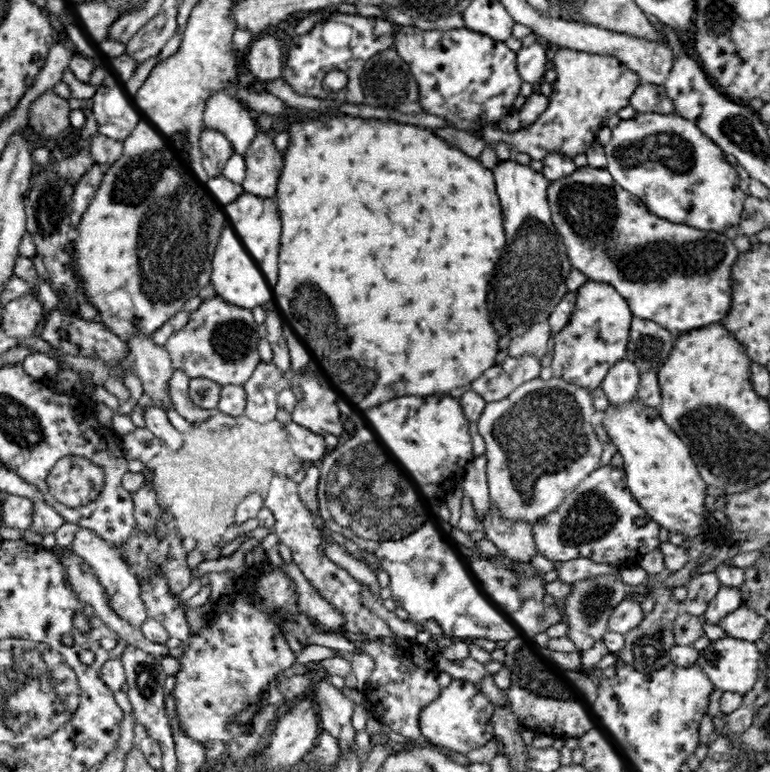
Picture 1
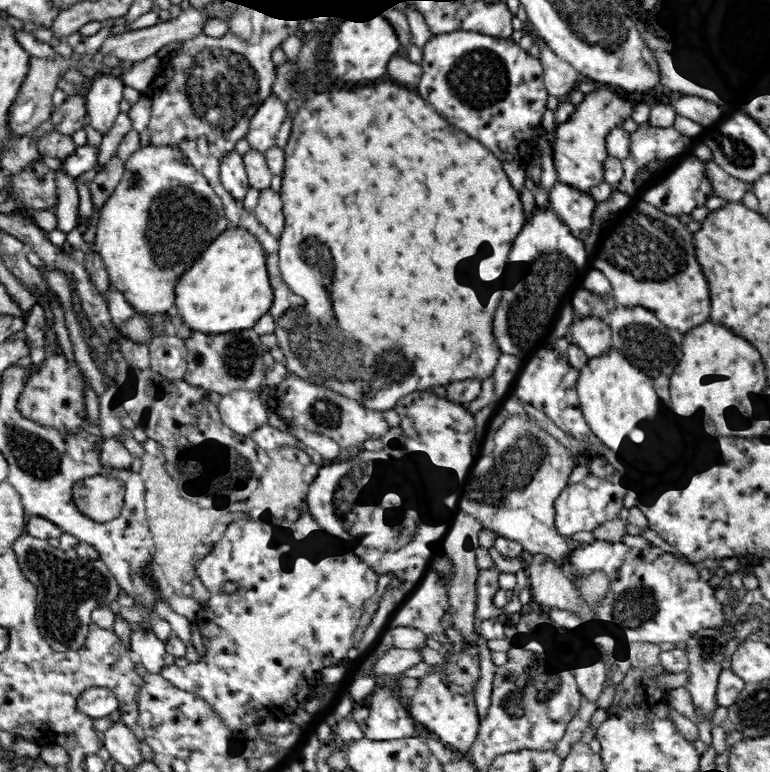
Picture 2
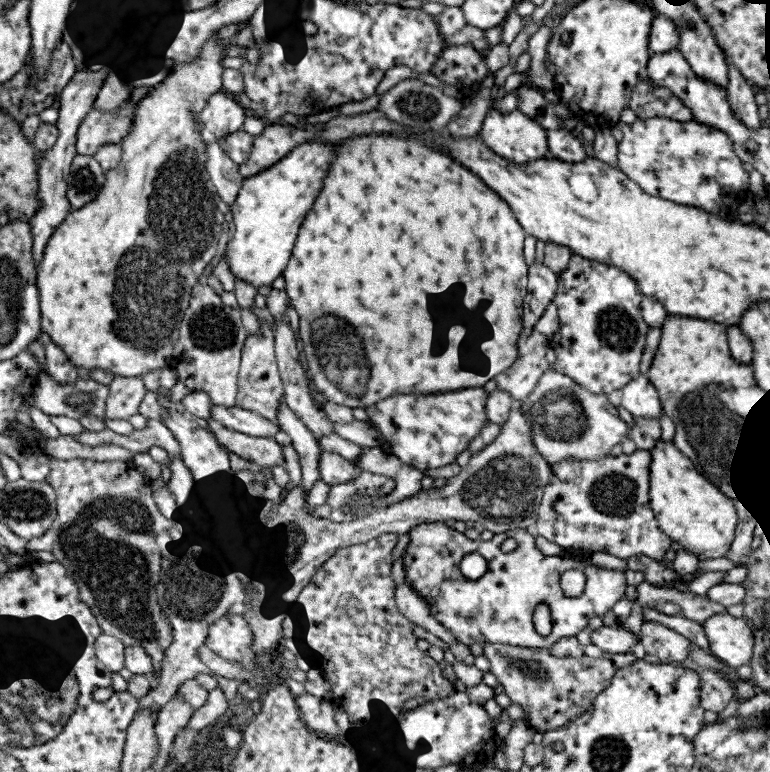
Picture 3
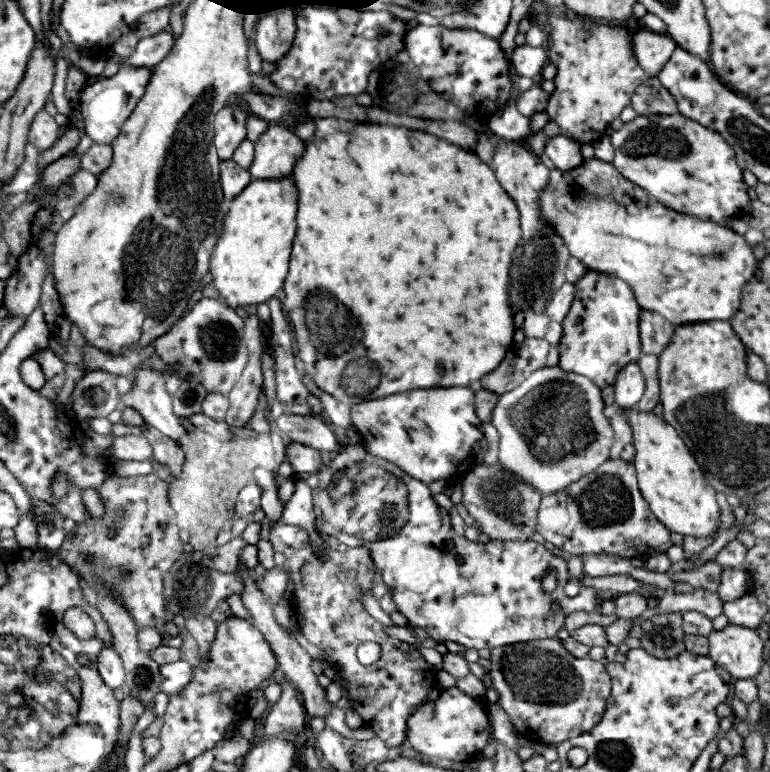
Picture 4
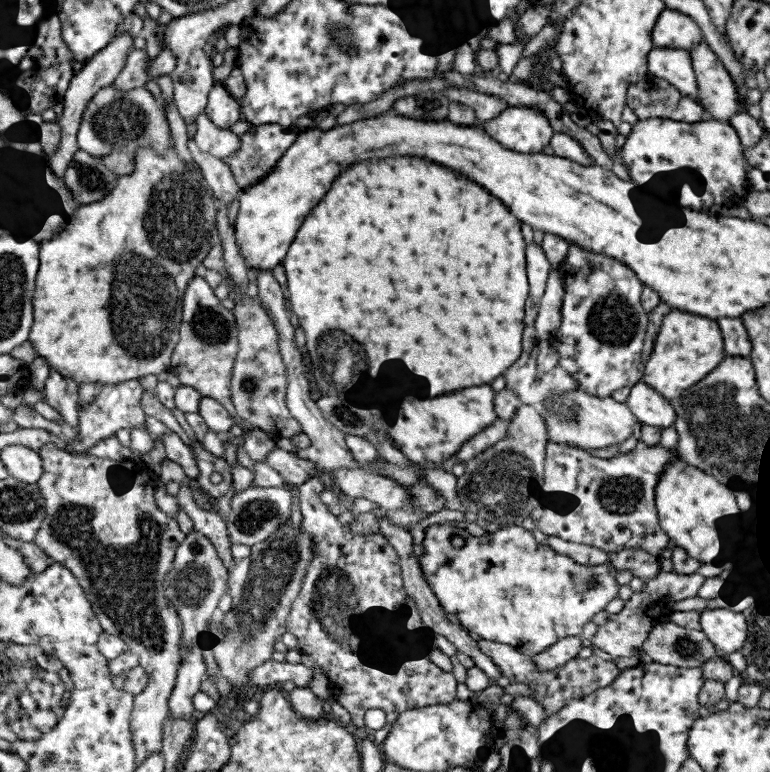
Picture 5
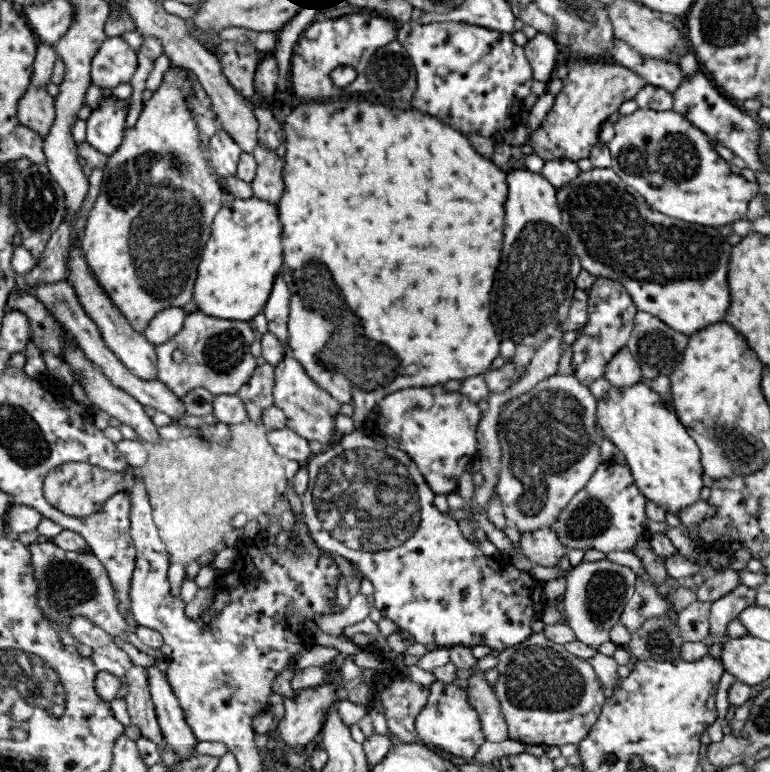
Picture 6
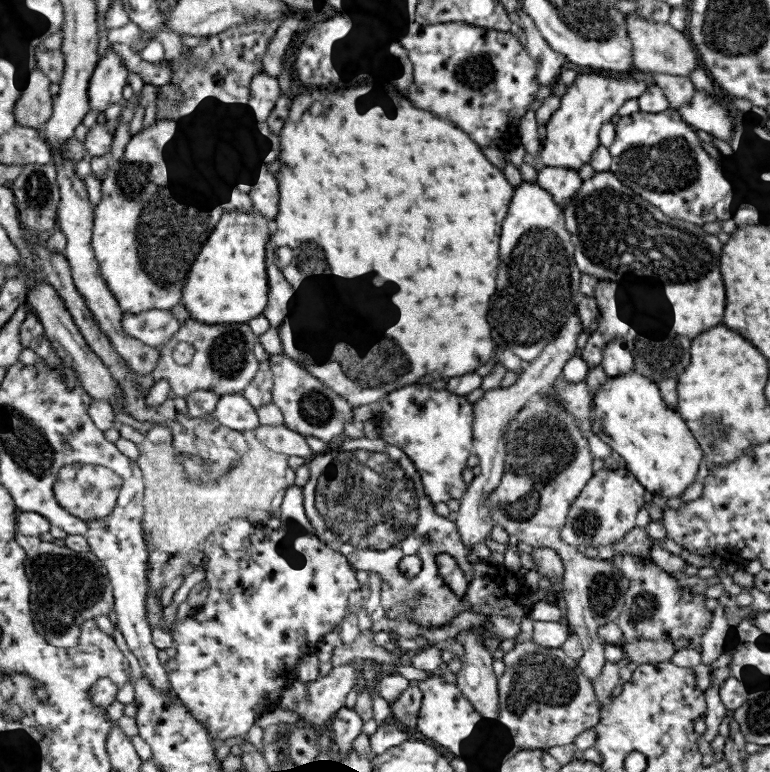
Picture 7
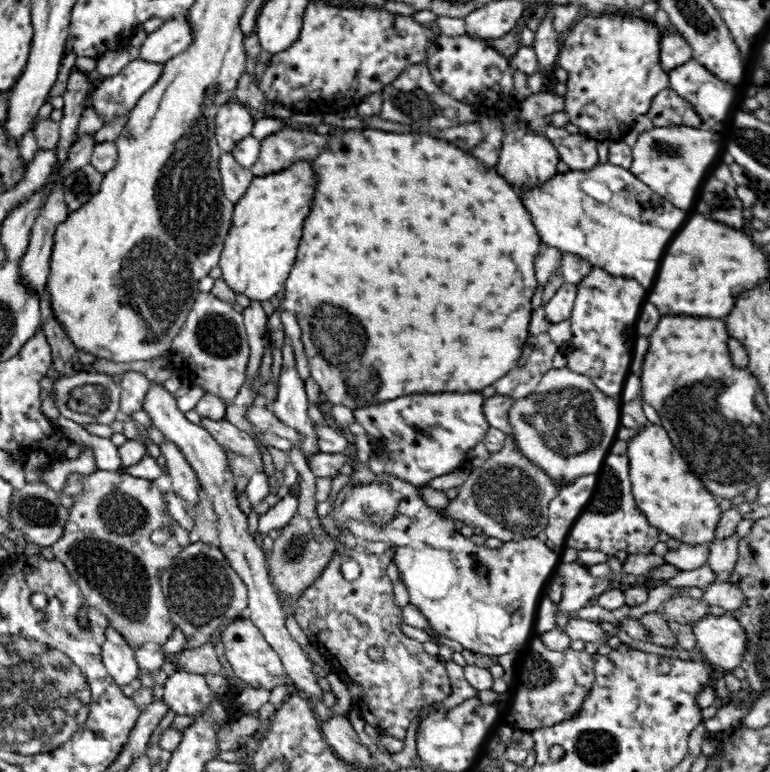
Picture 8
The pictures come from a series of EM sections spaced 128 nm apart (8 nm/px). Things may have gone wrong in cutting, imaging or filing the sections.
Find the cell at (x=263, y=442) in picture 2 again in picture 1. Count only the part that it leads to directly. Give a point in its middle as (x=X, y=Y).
(x=309, y=447)

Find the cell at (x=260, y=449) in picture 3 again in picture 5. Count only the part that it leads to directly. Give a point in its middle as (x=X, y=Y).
(x=296, y=471)

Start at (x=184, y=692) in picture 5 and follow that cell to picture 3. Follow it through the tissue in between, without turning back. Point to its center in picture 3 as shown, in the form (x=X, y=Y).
(x=176, y=715)

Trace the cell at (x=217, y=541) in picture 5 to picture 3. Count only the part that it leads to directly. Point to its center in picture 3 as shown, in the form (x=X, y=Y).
(x=182, y=484)

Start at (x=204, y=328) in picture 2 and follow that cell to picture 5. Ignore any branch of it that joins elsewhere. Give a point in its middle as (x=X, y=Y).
(x=721, y=267)

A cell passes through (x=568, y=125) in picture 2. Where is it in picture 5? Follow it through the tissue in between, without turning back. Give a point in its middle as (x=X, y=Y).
(x=605, y=45)

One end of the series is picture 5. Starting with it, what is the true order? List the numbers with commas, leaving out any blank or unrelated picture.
5, 3, 8, 4, 1, 6, 7, 2

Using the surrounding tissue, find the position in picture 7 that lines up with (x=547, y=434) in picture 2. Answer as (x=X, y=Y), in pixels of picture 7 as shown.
(x=559, y=442)

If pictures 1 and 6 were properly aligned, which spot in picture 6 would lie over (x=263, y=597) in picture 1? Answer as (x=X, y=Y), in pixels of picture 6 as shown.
(x=256, y=602)

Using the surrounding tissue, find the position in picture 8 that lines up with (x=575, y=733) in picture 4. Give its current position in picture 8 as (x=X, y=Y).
(x=558, y=725)

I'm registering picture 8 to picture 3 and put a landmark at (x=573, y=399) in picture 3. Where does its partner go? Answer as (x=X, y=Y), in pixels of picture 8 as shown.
(x=583, y=403)

